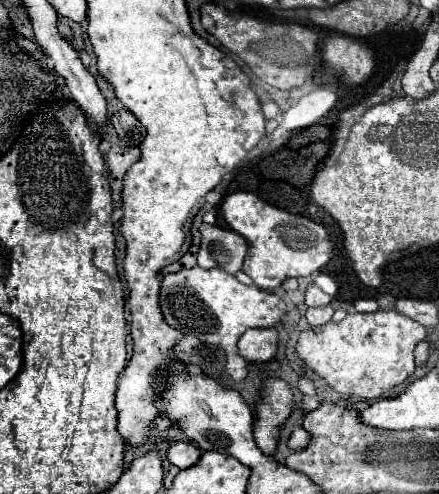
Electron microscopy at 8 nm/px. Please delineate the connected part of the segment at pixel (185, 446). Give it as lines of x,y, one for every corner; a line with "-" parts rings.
173,443
167,451
167,459
181,470
193,467
199,461
199,457
201,457
201,449
191,443

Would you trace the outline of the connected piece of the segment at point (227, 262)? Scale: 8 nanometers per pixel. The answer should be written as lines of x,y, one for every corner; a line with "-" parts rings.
201,225
201,249
197,253
197,261
203,269
219,267
227,273
241,271
243,259
247,255
247,241
231,229
223,229
217,225

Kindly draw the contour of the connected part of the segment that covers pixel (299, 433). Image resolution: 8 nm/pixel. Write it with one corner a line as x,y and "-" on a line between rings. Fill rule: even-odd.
299,427
299,429
295,429
295,431
289,435
287,447
293,449
293,451
301,451
301,449
305,449
305,445
309,445
309,433
307,433
303,427

